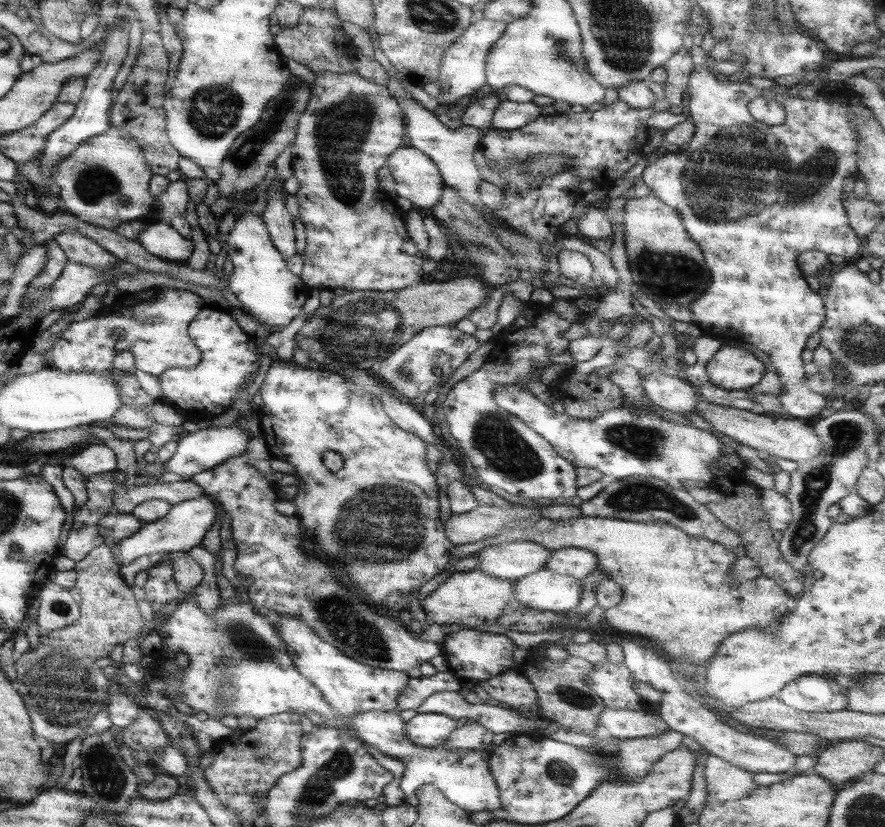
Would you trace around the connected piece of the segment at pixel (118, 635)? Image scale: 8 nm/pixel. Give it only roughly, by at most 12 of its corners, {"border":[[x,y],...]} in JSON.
{"border":[[107,546],[74,564],[79,618],[14,667],[42,744],[109,700],[94,661],[143,633]]}

